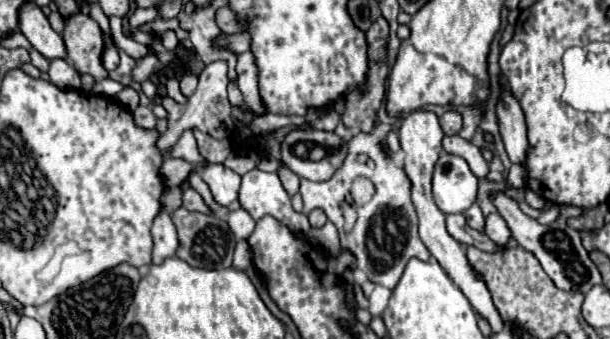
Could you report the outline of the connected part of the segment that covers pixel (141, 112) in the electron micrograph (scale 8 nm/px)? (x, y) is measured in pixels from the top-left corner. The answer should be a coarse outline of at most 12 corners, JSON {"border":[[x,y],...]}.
{"border":[[147,106],[133,112],[135,122],[143,128],[153,128],[157,118],[147,112]]}

